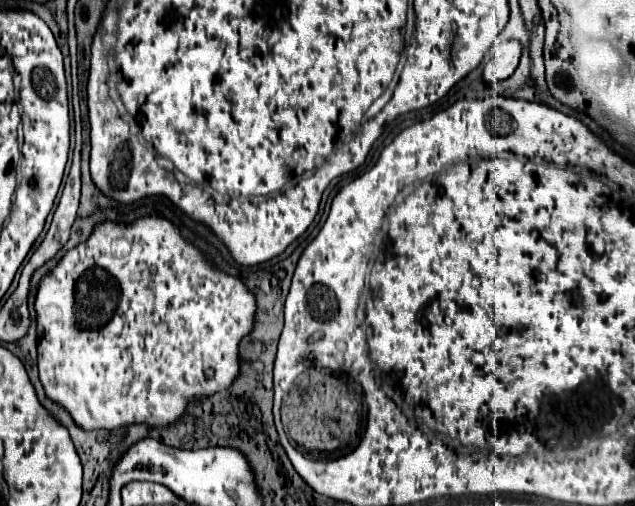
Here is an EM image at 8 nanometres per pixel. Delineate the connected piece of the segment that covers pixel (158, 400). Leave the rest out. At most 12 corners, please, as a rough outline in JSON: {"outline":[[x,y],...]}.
{"outline":[[152,211],[40,279],[46,397],[174,425],[240,377],[256,295]]}

